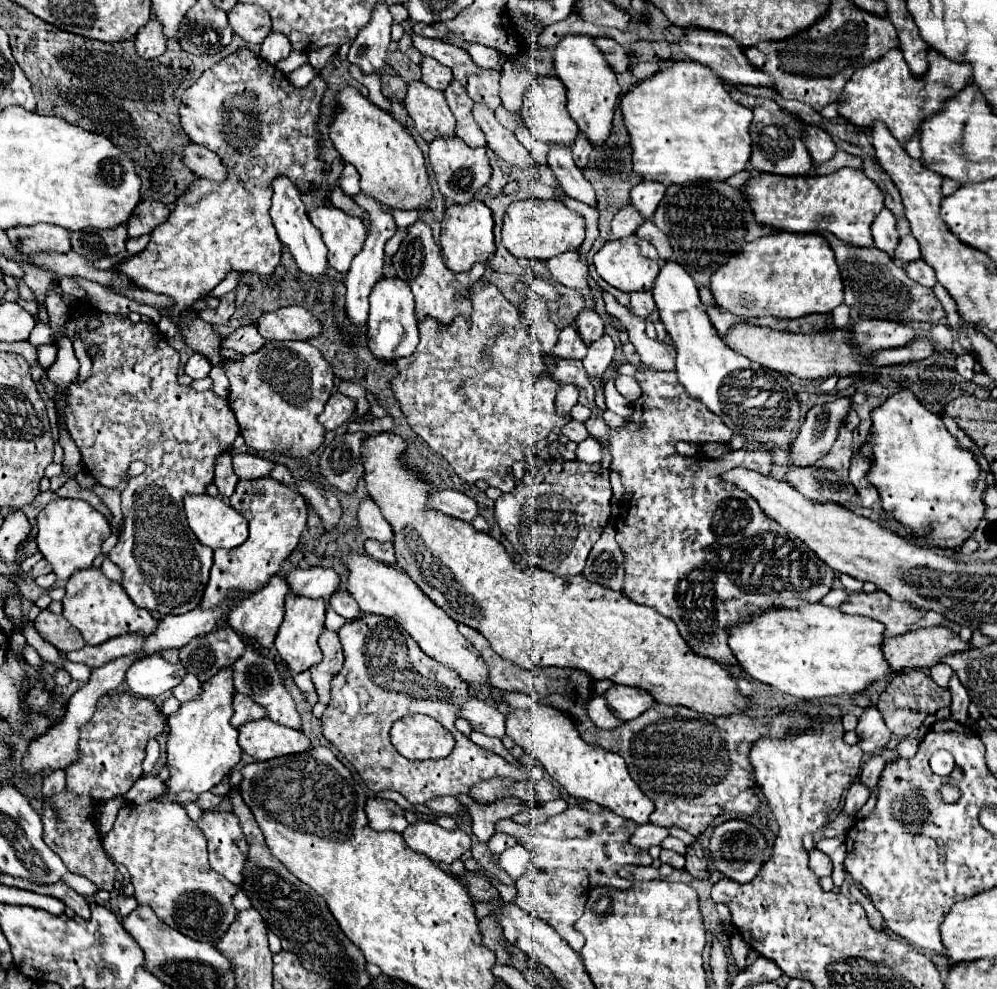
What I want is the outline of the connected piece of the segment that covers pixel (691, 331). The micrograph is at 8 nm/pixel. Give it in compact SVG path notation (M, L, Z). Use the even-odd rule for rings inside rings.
M667 261L661 267L659 277L653 283L653 299L659 311L659 319L667 329L669 339L675 345L677 351L677 359L675 359L675 369L677 369L677 377L681 381L681 385L687 389L687 393L691 393L693 397L699 397L713 413L717 413L725 425L729 429L741 429L743 433L747 433L747 439L759 439L759 441L773 441L777 445L781 443L789 443L795 435L797 429L803 421L801 413L799 413L799 403L795 401L793 393L789 391L787 395L787 415L785 419L781 419L781 423L777 423L775 427L771 427L769 431L761 431L761 433L751 433L751 429L745 429L745 425L737 421L737 399L749 399L751 395L755 395L757 391L765 389L765 381L767 381L767 371L749 361L747 357L731 351L721 337L717 335L715 327L711 325L703 303L699 301L699 291L695 281L689 277L689 273L685 273L685 269L681 269L681 265L677 265L675 261Z

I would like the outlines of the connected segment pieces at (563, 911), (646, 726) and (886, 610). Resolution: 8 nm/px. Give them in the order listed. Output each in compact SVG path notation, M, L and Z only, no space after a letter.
M573 803L563 813L549 817L539 827L519 825L513 819L499 819L495 831L513 835L533 853L529 871L515 883L519 891L515 905L539 919L545 919L563 939L567 939L571 949L579 953L583 945L579 945L579 935L573 925L585 909L589 891L597 887L615 887L619 891L627 891L632 886L628 880L619 878L617 871L625 865L653 863L647 851L625 845L625 837L629 837L633 829L635 825L631 821L621 821L621 817L615 813L593 813L579 807L579 803Z
M459 625L459 633L475 645L475 649L485 657L489 665L489 673L493 675L493 686L499 691L519 692L526 695L534 691L551 707L569 713L575 717L575 725L591 745L599 745L605 751L613 751L621 755L629 767L631 777L645 789L645 795L655 803L655 811L651 813L651 823L657 827L679 827L699 837L715 817L723 813L739 813L743 817L753 817L759 813L759 797L755 795L755 771L749 761L749 751L755 741L761 737L781 739L809 729L809 723L795 721L787 715L773 717L713 717L693 713L683 707L667 707L655 705L641 713L637 719L623 723L621 727L603 731L595 729L591 733L591 723L585 719L585 705L591 693L591 679L581 671L571 669L555 669L555 677L547 679L545 685L537 685L535 675L531 672L505 661L499 657L489 641L475 629L467 625Z
M885 591L875 593L851 593L845 603L839 607L843 613L857 613L871 617L885 625L885 637L897 637L901 633L907 633L909 625L921 619L921 613L917 607L909 603L901 603L891 599Z

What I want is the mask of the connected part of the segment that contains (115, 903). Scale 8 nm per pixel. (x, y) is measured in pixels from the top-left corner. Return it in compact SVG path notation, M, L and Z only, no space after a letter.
M119 895L115 899L111 899L111 911L117 915L117 917L125 917L129 915L133 909L137 907L137 901L135 897L127 897L127 895Z

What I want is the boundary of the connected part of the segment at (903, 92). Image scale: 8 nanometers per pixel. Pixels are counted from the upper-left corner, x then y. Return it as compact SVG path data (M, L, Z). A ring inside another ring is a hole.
M891 49L877 63L871 63L853 73L837 99L839 115L859 131L869 131L875 121L883 121L889 127L891 135L901 141L901 145L905 145L917 133L919 123L941 111L943 103L969 83L969 77L969 65L957 65L937 55L937 51L929 51L927 75L913 77L903 59L903 53L899 49Z

